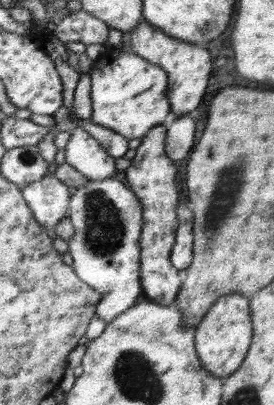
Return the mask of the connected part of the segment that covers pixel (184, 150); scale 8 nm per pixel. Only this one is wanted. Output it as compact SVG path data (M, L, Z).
M186 114L177 117L170 125L166 151L175 160L181 161L195 146L196 137L194 135L196 135L194 119Z

